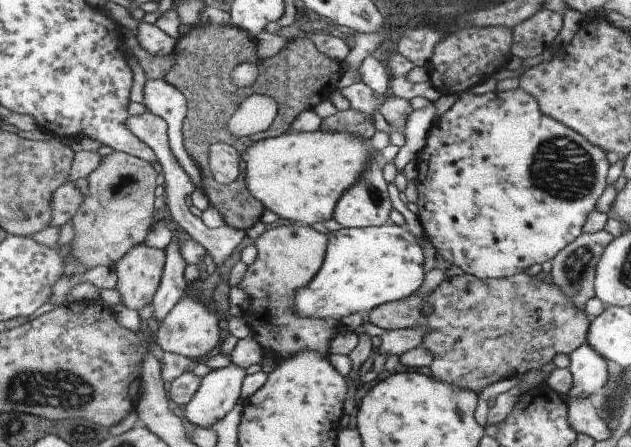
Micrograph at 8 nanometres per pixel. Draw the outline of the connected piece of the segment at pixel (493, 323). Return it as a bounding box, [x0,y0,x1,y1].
[365,272,593,394]

